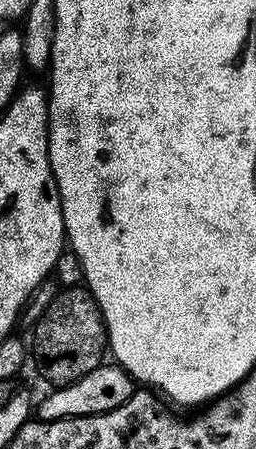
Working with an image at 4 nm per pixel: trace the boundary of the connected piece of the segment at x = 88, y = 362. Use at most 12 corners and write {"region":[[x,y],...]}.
{"region":[[82,286],[62,288],[34,324],[47,385],[71,384],[108,352]]}

